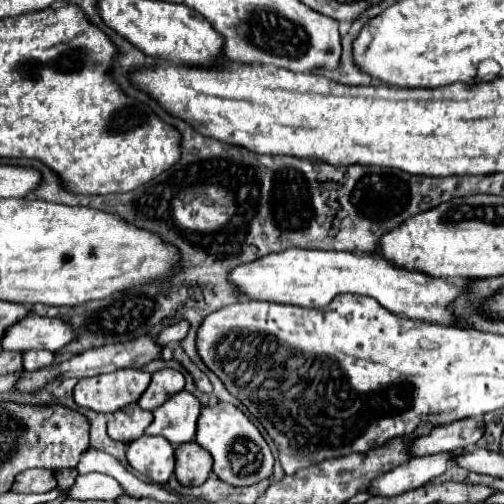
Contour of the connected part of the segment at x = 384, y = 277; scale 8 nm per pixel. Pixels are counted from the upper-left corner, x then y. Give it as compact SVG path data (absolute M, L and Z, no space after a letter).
M286 249L266 255L254 263L236 267L230 273L230 281L248 297L272 303L290 303L300 307L324 307L340 293L356 293L376 299L382 307L396 315L420 319L426 323L456 325L458 319L452 313L452 303L468 291L466 285L454 285L452 281L426 275L422 271L410 271L396 267L386 257L342 253L342 251L318 251L318 249Z

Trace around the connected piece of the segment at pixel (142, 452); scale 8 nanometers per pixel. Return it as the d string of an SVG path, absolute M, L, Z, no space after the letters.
M142 435L130 441L126 457L132 469L158 485L164 485L174 471L174 449L162 437Z

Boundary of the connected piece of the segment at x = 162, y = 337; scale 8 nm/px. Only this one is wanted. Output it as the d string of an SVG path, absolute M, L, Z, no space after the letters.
M182 319L182 321L166 327L166 329L158 335L158 343L168 345L170 341L182 341L182 339L188 335L188 329L190 329L190 323L188 323L186 319Z

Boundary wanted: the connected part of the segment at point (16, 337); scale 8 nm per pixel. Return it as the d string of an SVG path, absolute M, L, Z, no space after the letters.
M32 313L6 333L6 341L2 343L2 347L10 351L48 349L56 353L72 341L76 341L76 331L70 327L68 321Z

